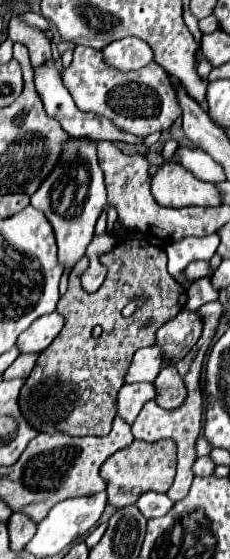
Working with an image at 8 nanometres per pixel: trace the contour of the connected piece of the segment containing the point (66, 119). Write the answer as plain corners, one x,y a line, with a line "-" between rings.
53,59
49,63
43,63
41,67
35,67
33,83
35,83
37,95
41,95
41,101
43,101
43,107
47,111
47,115
53,117
53,119
57,119
67,135
71,135
71,137
89,137
93,141
105,139
105,141
123,141
123,143
133,143
133,145
143,145
145,143
143,137
137,137
137,135
131,135
127,131
121,131
121,129
113,127
113,123
109,123
109,119
105,119
103,115
85,113
85,111
77,109
77,105
75,105
73,97
69,95
67,87
61,83
61,75
59,75

